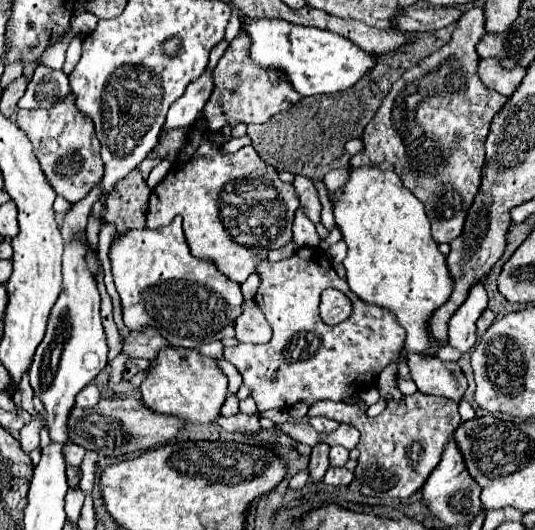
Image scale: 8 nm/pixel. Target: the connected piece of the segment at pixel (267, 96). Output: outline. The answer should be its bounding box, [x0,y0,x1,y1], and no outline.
[204,35,300,131]

